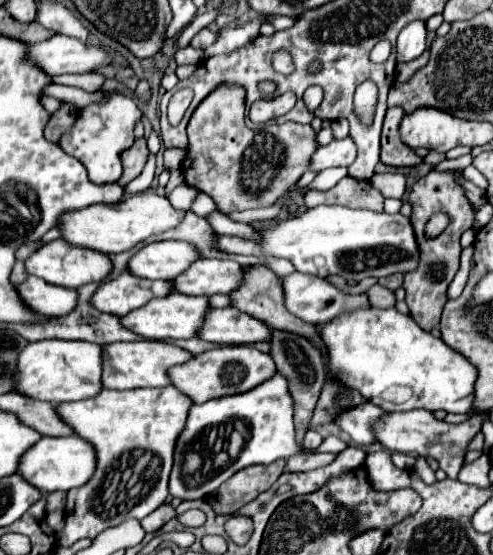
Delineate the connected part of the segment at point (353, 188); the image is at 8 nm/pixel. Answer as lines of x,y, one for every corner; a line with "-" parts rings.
346,176
326,192
308,192
304,196
304,204
308,208
320,206
320,204
340,204
340,206
356,206
364,210
382,212
384,198
376,188
370,186
370,182
364,182
364,180
360,182

